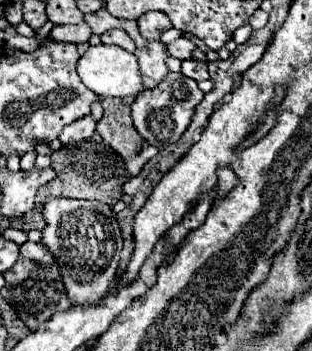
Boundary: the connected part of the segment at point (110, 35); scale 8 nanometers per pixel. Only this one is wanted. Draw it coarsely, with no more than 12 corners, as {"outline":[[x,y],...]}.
{"outline":[[123,30],[101,34],[103,44],[135,52],[135,42]]}

